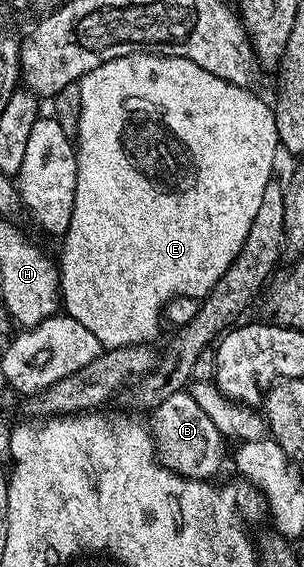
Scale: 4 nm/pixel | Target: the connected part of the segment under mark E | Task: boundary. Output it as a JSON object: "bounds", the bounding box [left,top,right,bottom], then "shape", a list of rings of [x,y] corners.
{"bounds":[60,55,280,348],"shape":[[[125,55],[119,59],[108,61],[96,69],[92,69],[80,81],[80,125],[78,126],[78,138],[76,140],[76,150],[78,152],[78,172],[76,173],[76,201],[72,209],[72,221],[68,221],[68,229],[64,236],[66,248],[62,251],[62,263],[60,259],[60,299],[64,304],[65,314],[71,315],[84,329],[92,329],[92,334],[96,336],[96,341],[102,343],[103,348],[112,347],[131,347],[137,343],[155,342],[154,338],[158,335],[158,321],[160,322],[160,312],[170,299],[176,298],[177,295],[194,298],[196,300],[205,299],[206,295],[212,290],[213,286],[220,281],[220,277],[228,272],[228,267],[236,261],[237,254],[240,253],[244,245],[244,239],[248,237],[248,229],[255,220],[256,213],[259,212],[260,203],[263,200],[264,187],[268,185],[274,171],[274,158],[280,155],[280,144],[278,134],[276,133],[276,121],[274,120],[274,109],[269,102],[265,103],[262,99],[257,99],[253,95],[253,90],[237,87],[196,65],[187,59],[172,57],[171,55]]]}

